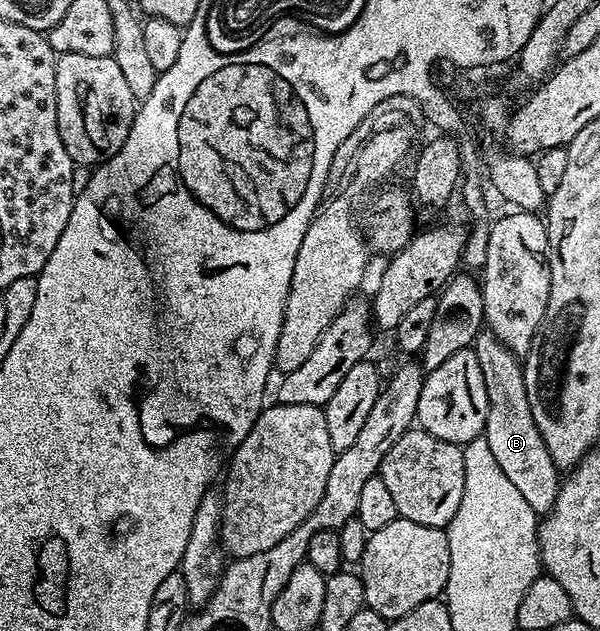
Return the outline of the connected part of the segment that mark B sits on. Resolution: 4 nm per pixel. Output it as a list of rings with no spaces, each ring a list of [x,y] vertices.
[[[490,330],[479,332],[473,347],[477,354],[477,362],[481,365],[481,374],[485,377],[485,394],[489,398],[482,439],[489,442],[489,450],[496,456],[497,463],[501,465],[501,471],[525,497],[525,502],[529,502],[529,506],[533,506],[537,514],[546,514],[559,493],[561,469],[555,465],[553,458],[549,458],[549,450],[545,450],[545,438],[541,438],[541,430],[537,430],[533,422],[533,410],[529,410],[529,394],[525,390],[520,357],[508,350]]]

